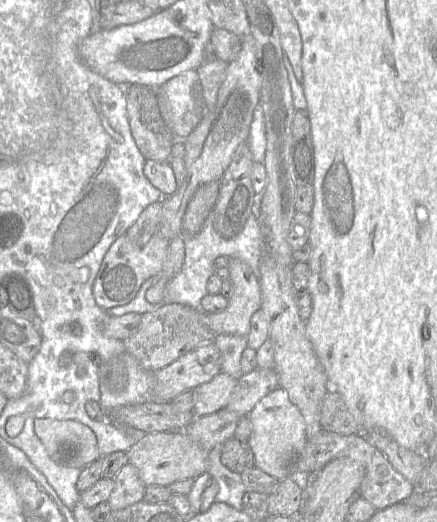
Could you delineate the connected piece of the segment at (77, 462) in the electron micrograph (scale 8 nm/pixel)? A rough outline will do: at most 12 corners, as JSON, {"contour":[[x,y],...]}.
{"contour":[[35,419],[34,432],[68,467],[101,457],[93,430],[76,420]]}

